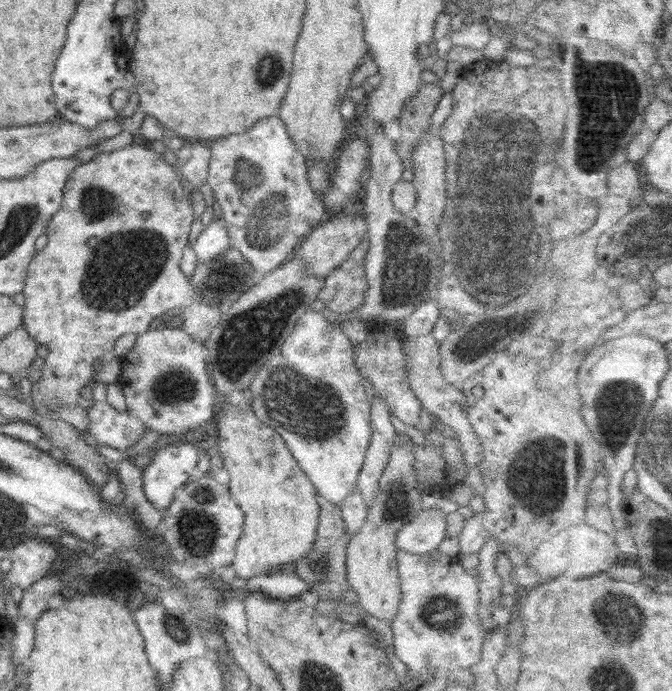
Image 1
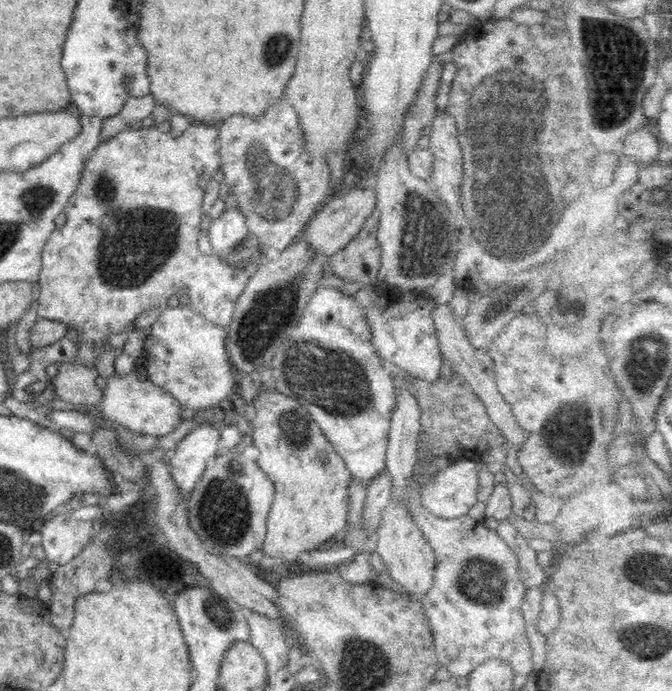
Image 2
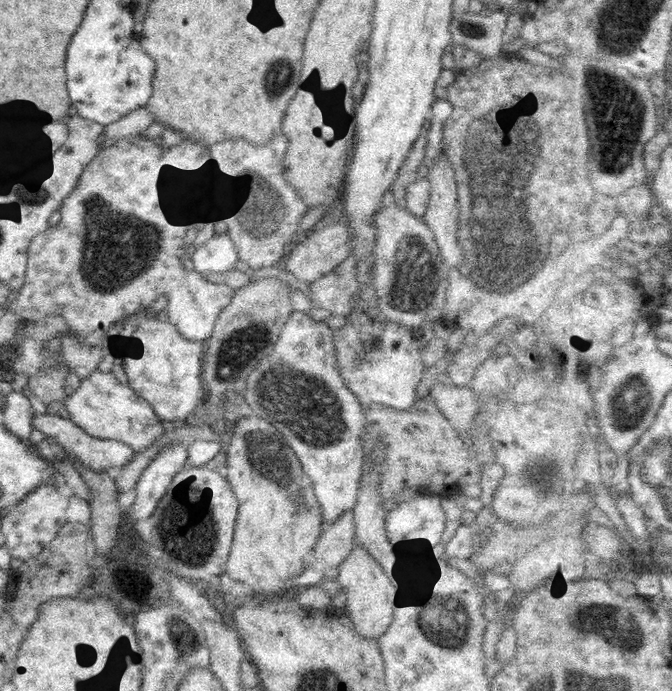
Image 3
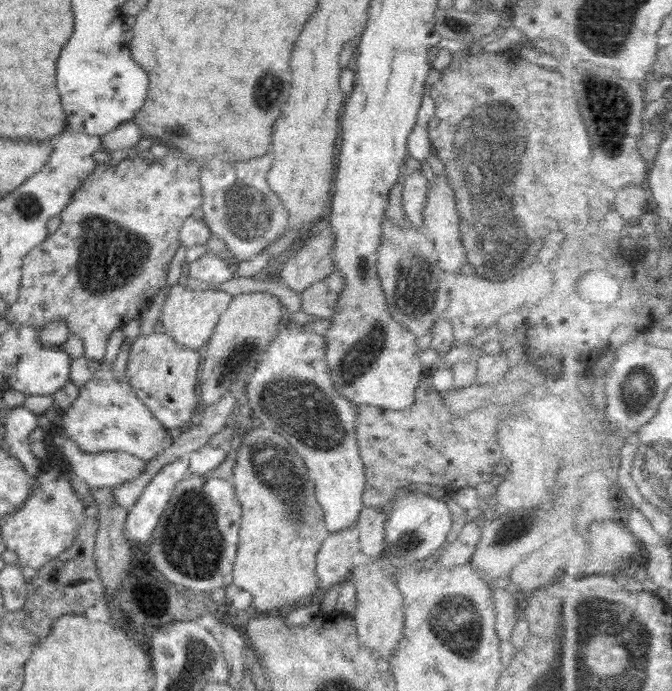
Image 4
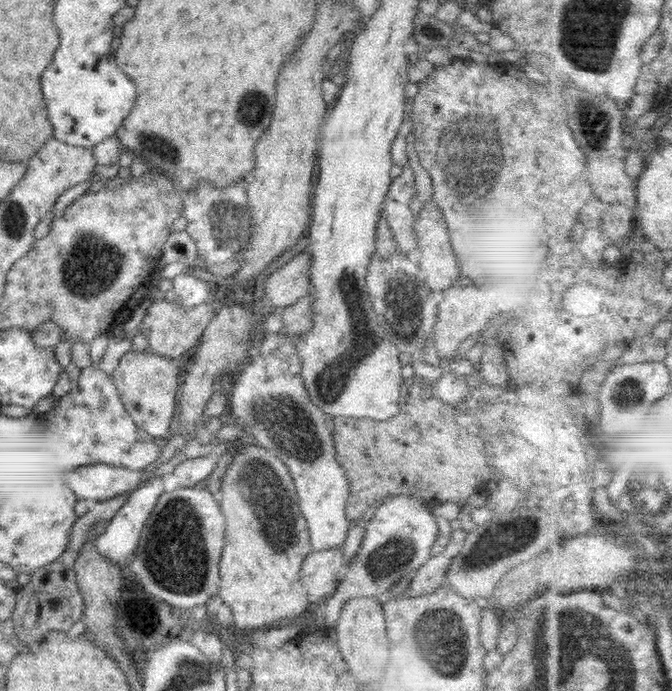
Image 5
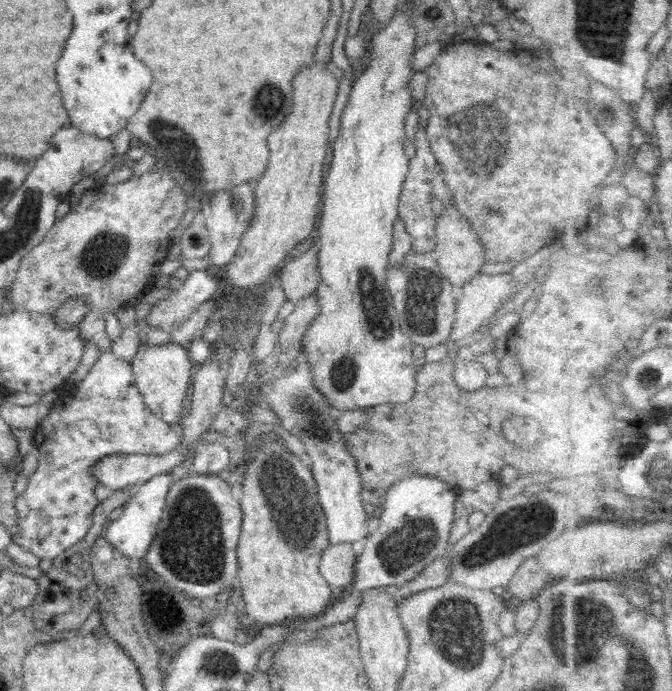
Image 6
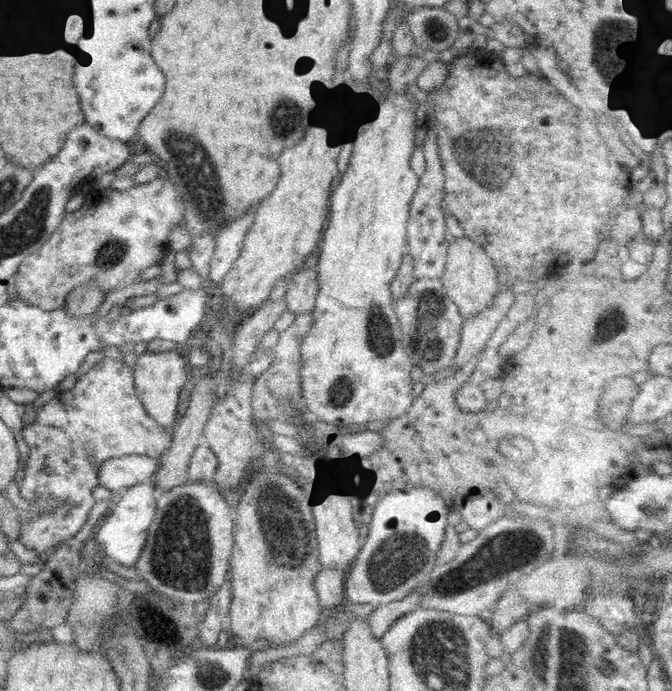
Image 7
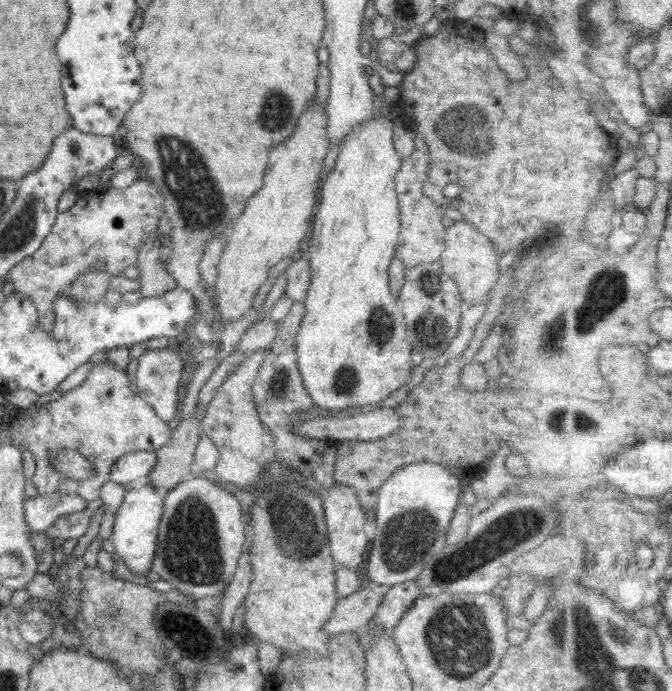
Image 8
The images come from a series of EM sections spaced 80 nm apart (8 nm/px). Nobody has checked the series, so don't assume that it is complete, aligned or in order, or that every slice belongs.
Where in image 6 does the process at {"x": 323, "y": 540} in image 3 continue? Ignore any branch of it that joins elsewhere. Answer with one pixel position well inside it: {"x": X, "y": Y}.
{"x": 337, "y": 564}

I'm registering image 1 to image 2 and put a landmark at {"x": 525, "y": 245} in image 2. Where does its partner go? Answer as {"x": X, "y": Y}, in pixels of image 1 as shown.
{"x": 507, "y": 284}

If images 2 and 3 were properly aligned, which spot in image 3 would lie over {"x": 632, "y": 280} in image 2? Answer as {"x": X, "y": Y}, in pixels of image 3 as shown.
{"x": 615, "y": 330}

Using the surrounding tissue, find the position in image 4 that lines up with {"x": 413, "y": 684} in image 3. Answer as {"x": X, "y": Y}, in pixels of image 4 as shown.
{"x": 424, "y": 685}

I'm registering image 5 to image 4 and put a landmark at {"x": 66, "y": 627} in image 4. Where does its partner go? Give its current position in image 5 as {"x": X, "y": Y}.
{"x": 49, "y": 638}

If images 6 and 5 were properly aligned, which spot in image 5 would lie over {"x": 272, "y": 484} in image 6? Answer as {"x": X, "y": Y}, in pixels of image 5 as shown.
{"x": 256, "y": 496}

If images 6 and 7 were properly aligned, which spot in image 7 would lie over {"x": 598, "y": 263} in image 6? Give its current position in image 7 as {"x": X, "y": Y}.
{"x": 603, "y": 293}

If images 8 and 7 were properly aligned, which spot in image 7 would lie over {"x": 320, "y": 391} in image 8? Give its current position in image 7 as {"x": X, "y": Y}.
{"x": 318, "y": 405}

